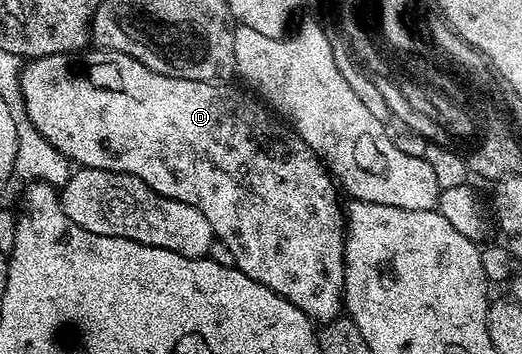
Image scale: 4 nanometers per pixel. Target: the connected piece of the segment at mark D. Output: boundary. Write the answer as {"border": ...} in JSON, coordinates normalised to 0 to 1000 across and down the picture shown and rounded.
{"border":[[[182,133],[176,141],[176,150],[151,144],[142,155],[111,150],[92,161],[71,161],[54,169],[42,186],[36,209],[36,254],[44,271],[40,308],[52,322],[63,359],[71,359],[71,370],[94,398],[102,418],[123,432],[130,455],[146,469],[163,477],[207,477],[218,489],[245,489],[270,506],[284,528],[312,556],[377,585],[377,596],[385,596],[385,607],[393,607],[393,619],[400,619],[400,641],[412,655],[412,678],[431,686],[431,698],[439,698],[439,709],[446,709],[450,757],[460,760],[469,777],[477,777],[477,788],[515,811],[515,822],[538,833],[554,856],[561,856],[584,893],[594,895],[598,910],[625,912],[651,893],[661,862],[657,845],[661,590],[653,568],[649,579],[651,548],[646,542],[644,514],[607,435],[563,373],[552,370],[548,362],[542,367],[533,353],[536,345],[494,282],[489,282],[490,288],[479,285],[469,266],[441,251],[444,246],[441,237],[339,223],[324,212],[308,212],[301,201],[278,189],[262,167],[255,167],[247,155],[228,153],[215,138]]]}

